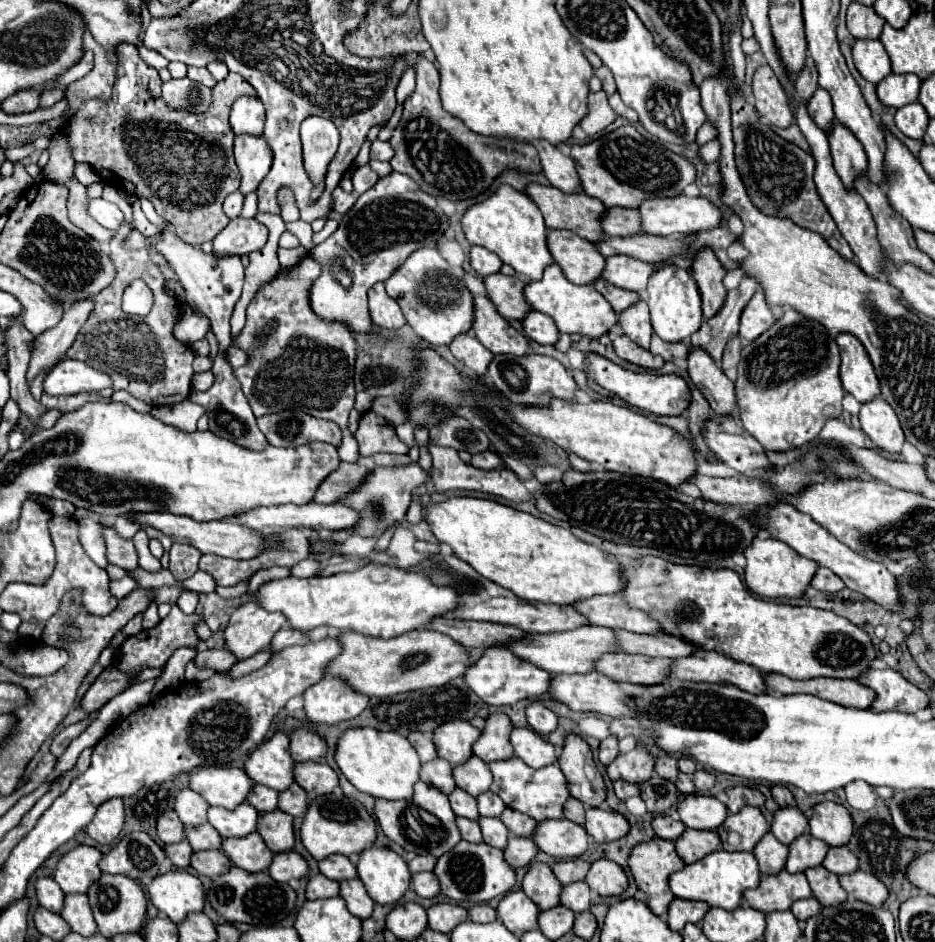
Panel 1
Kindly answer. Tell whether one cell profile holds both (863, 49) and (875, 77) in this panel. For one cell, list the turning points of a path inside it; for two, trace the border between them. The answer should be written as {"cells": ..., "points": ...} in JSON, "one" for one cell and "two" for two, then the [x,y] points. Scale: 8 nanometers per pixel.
{"cells":"one","points":[[865,63]]}

